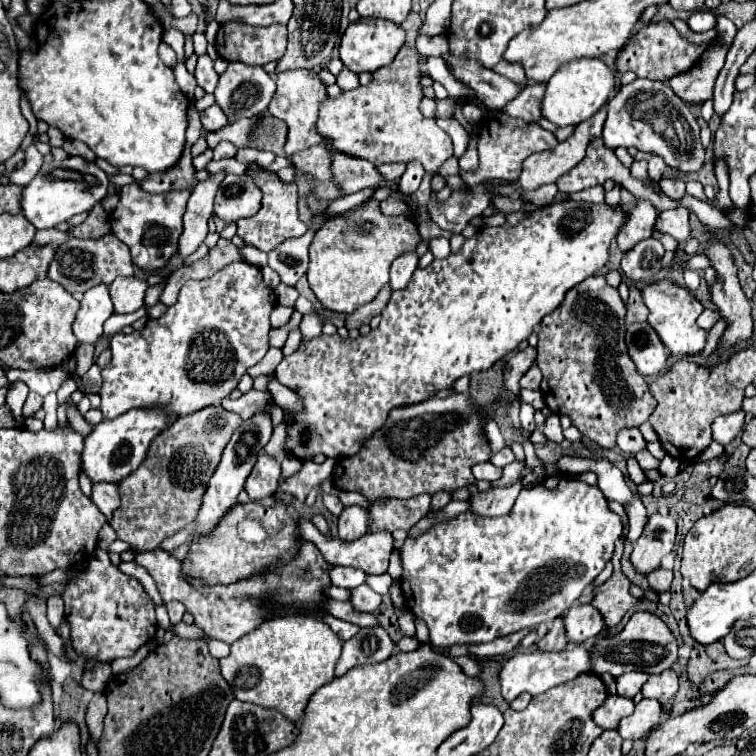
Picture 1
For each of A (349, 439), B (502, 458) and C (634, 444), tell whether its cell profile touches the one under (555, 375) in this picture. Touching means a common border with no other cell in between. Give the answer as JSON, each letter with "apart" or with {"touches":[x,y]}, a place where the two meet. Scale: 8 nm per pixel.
{"A":{"touches":[564,295]},"B":"apart","C":{"touches":[619,430]}}

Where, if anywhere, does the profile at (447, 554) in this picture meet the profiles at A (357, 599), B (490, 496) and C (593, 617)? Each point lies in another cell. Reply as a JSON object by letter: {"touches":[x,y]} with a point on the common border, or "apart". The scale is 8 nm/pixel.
{"A":"apart","B":{"touches":[500,515]},"C":{"touches":[568,609]}}

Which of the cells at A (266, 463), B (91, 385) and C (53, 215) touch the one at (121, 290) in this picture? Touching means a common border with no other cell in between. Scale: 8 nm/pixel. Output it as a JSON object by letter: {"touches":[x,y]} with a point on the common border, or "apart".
{"A":"apart","B":"apart","C":"apart"}

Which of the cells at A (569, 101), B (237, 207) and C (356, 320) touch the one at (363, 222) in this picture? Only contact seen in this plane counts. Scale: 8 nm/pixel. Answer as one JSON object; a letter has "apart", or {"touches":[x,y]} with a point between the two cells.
{"A":"apart","B":"apart","C":{"touches":[368,302]}}

